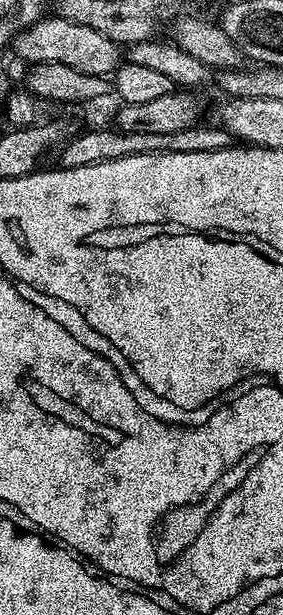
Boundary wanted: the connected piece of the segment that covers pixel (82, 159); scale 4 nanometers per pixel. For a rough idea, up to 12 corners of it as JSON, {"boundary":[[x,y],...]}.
{"boundary":[[216,125],[179,133],[112,126],[62,143],[58,168],[83,169],[143,153],[211,153],[234,146]]}

